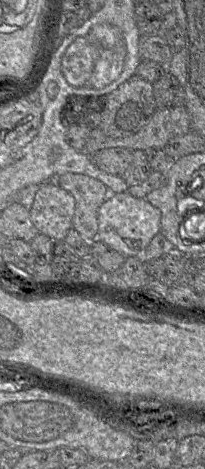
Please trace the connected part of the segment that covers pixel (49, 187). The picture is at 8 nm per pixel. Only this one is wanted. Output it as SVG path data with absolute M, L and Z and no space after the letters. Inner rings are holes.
M48 181L39 185L29 213L39 233L63 241L72 228L75 199L55 181Z

